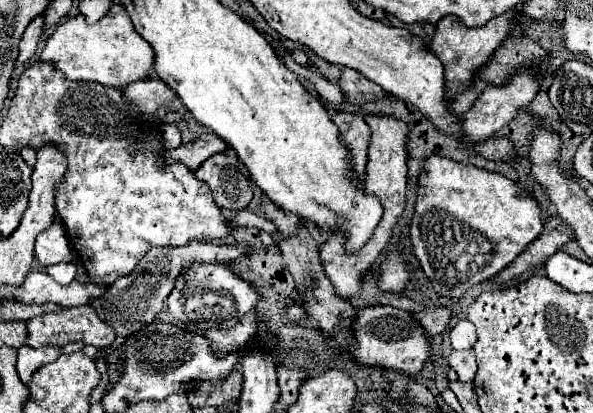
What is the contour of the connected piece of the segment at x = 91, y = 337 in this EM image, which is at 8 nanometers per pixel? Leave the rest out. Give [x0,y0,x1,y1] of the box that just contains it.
[27,306,115,348]

